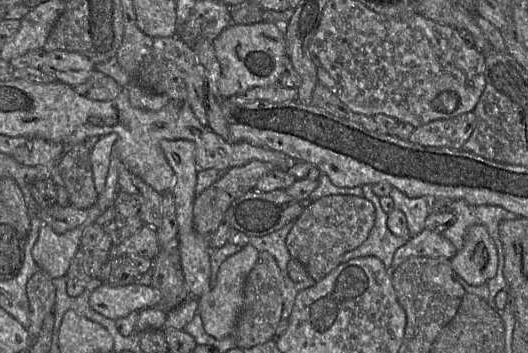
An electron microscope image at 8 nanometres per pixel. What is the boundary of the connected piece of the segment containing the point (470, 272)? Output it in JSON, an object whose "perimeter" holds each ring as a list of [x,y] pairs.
{"perimeter":[[[480,224],[471,225],[464,244],[450,259],[454,273],[470,285],[481,285],[494,277],[497,271],[497,252],[487,231]]]}

